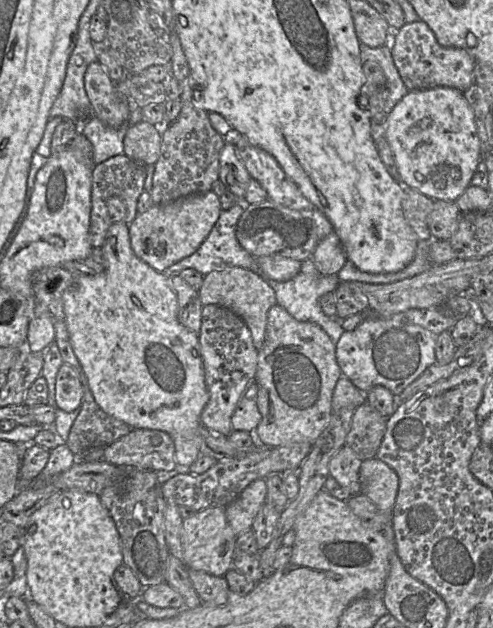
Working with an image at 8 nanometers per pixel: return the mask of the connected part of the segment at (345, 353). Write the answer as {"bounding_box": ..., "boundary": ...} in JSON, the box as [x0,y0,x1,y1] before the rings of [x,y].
{"bounding_box":[336,312,437,397],"boundary":[[[404,312],[389,317],[368,316],[353,331],[344,331],[336,343],[336,358],[342,374],[364,394],[382,385],[397,397],[436,362],[437,335],[402,320],[405,320]]]}

